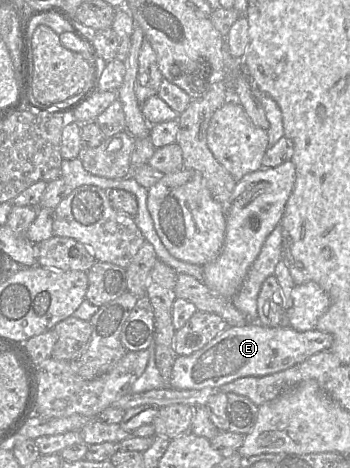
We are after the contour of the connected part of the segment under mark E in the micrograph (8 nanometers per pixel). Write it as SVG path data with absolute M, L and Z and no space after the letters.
M259 322L230 326L203 348L188 356L177 356L170 379L170 387L178 390L219 387L238 378L265 376L298 364L308 357L329 350L332 335L312 329L297 331L290 327L266 327Z

